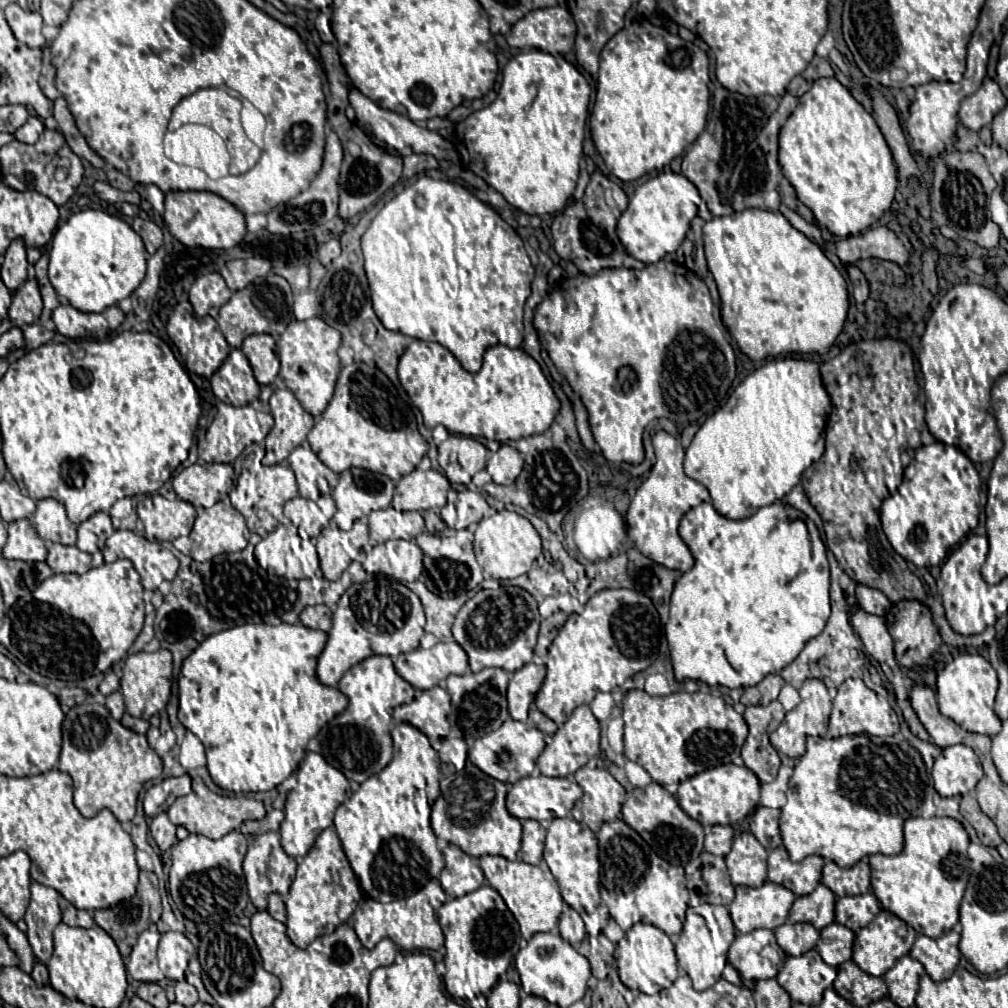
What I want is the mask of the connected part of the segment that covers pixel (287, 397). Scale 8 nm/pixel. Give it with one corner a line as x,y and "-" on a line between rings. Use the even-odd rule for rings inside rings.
276,389
270,397
274,427
265,438
264,465
282,463
310,433
314,419
302,409
300,401
290,389

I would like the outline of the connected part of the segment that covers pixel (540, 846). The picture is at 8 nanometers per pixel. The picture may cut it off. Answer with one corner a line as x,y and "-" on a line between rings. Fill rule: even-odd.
532,819
522,821
524,835
522,835
522,849
520,849
520,859
530,865
538,865
542,861
544,853
544,839
546,839
546,829

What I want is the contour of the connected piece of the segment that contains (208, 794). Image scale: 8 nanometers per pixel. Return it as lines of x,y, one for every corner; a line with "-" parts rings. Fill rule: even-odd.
200,777
192,779
192,791
190,795
178,797
170,809
168,809
168,817
174,825
184,825
190,833
196,835
204,835
210,839
220,839
230,831
236,831
242,821
246,819
262,819
266,815
262,801
256,801
254,797
244,797
244,795
218,795
214,791
210,791
204,781

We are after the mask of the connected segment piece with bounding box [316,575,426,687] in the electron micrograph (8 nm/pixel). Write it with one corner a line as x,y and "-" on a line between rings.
378,575
374,581
352,585
338,601
332,615
332,629
328,633
328,643
318,657
318,679
336,687
342,675
356,663
372,655
398,657
400,653
414,651
424,635
424,609
416,593
398,583
396,579

